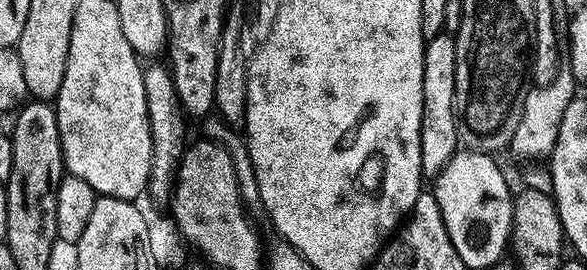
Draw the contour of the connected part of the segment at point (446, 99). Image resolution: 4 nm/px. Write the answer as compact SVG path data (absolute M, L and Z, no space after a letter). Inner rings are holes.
M441 33L437 37L426 40L425 50L423 52L423 128L421 129L421 149L423 156L421 157L421 165L423 166L424 176L434 177L438 175L440 168L444 166L455 154L457 147L451 143L451 123L455 120L455 41L450 34Z

